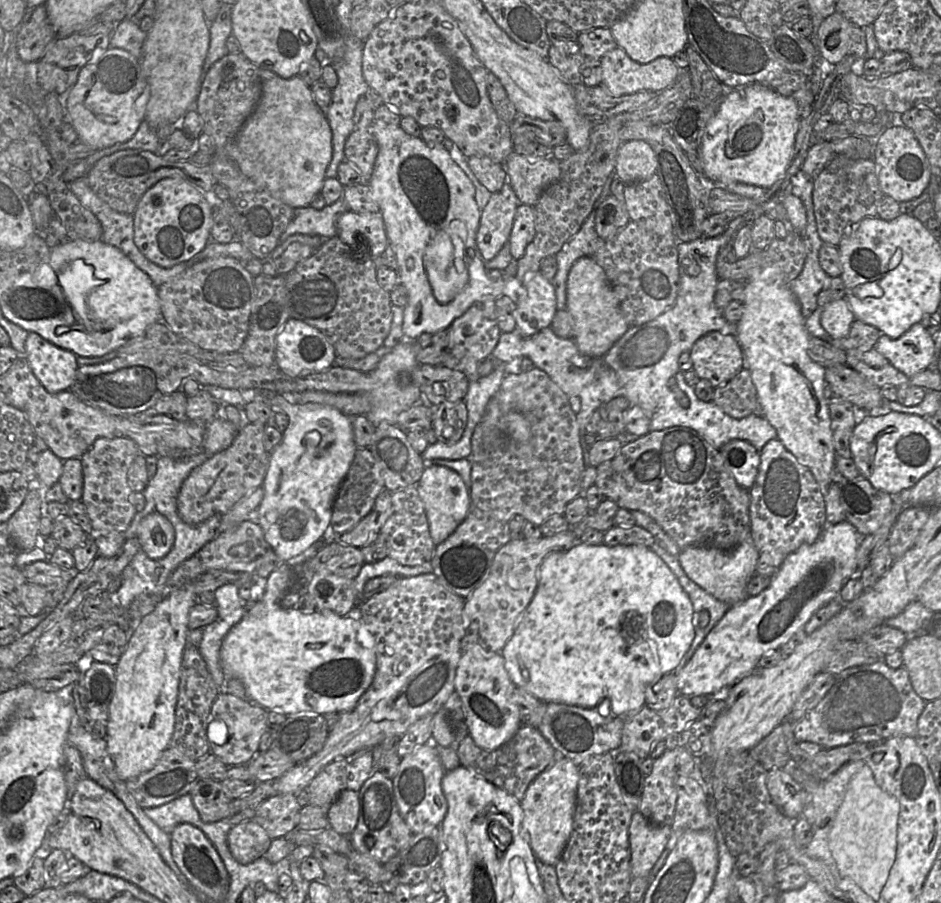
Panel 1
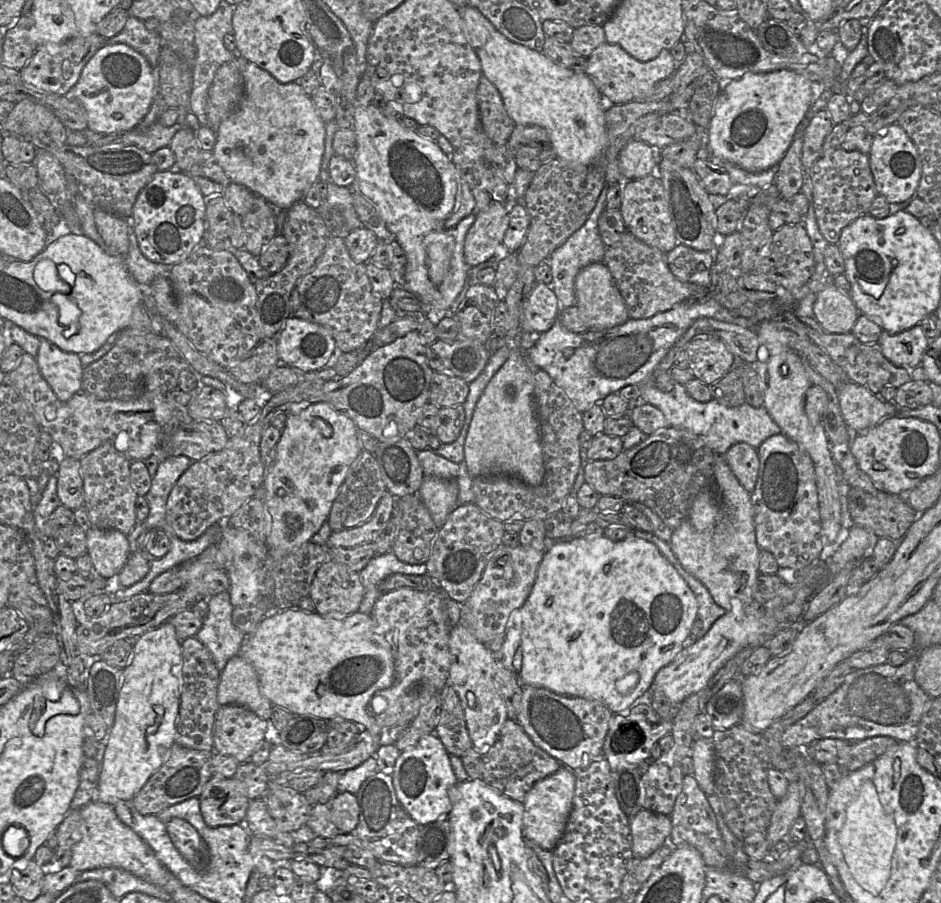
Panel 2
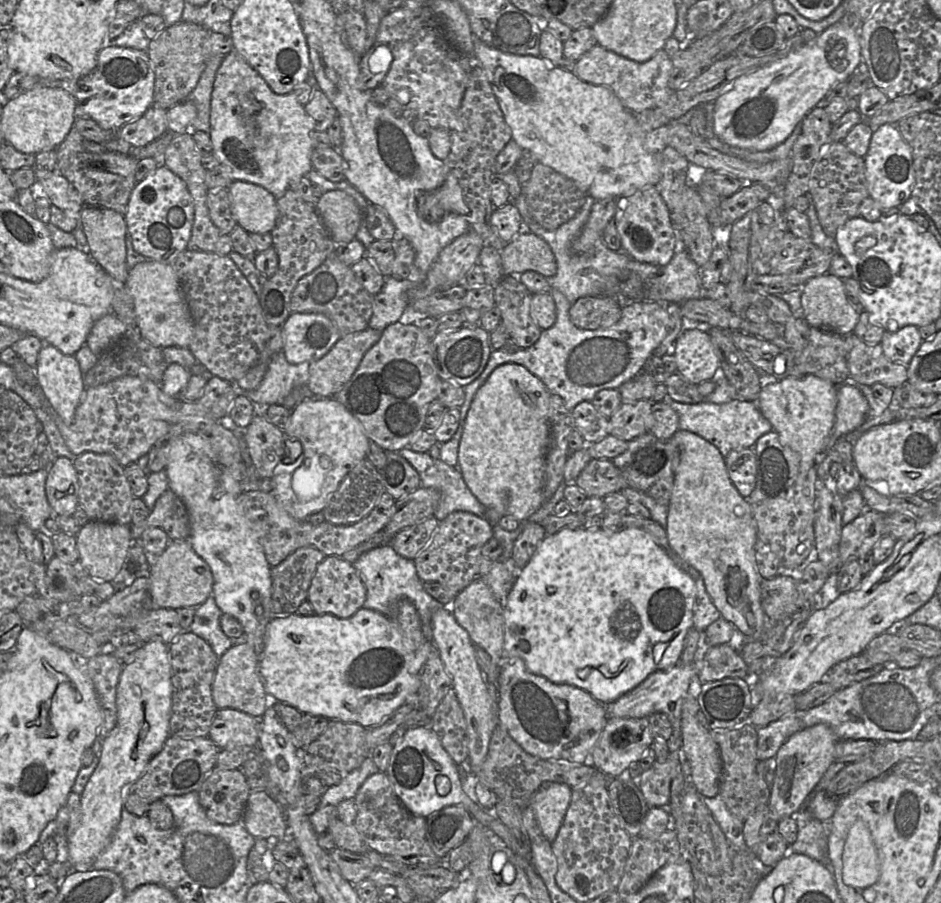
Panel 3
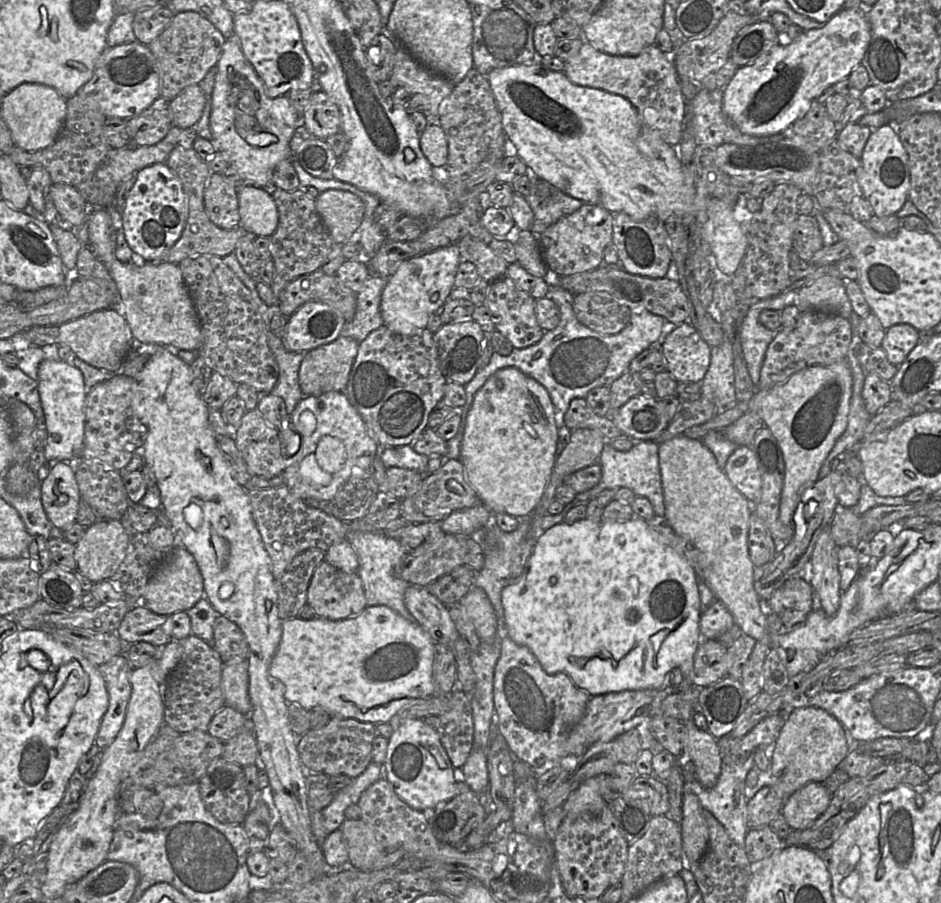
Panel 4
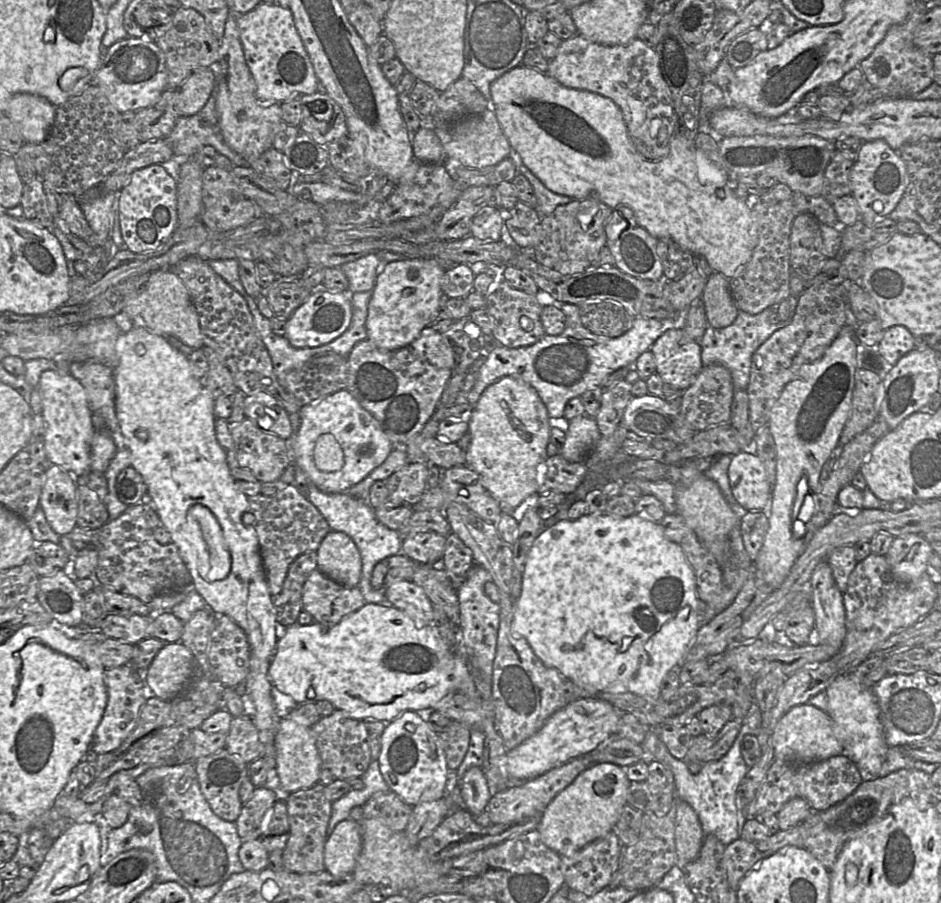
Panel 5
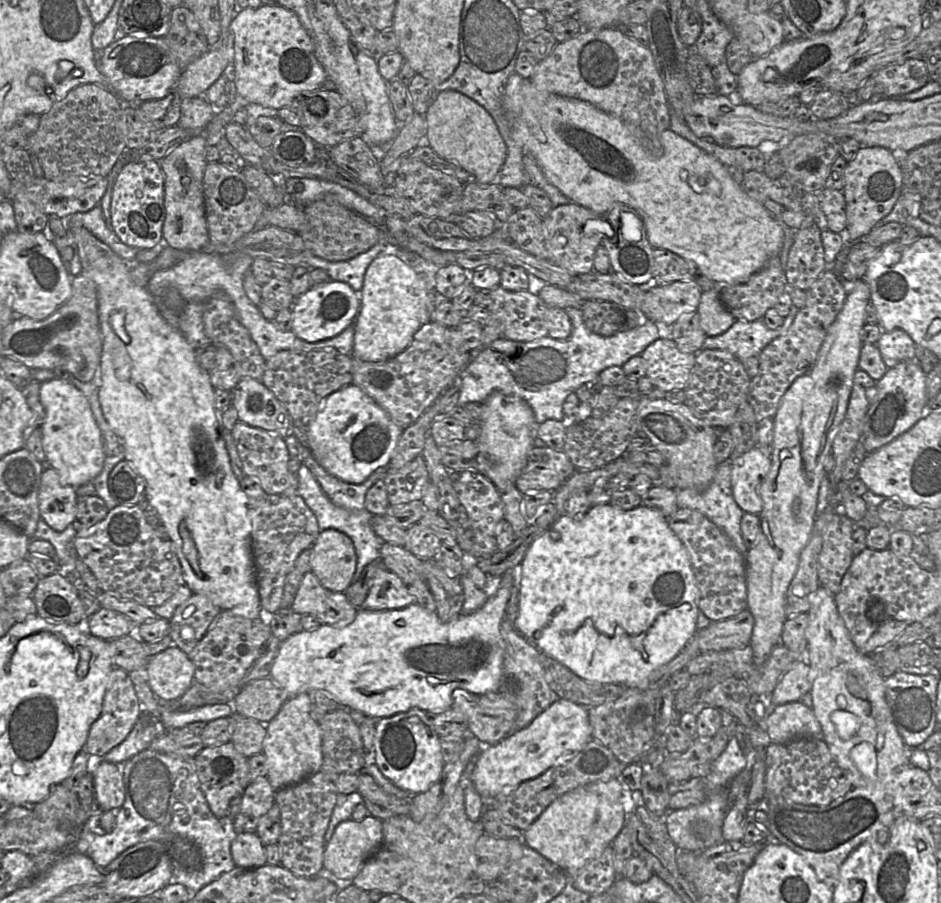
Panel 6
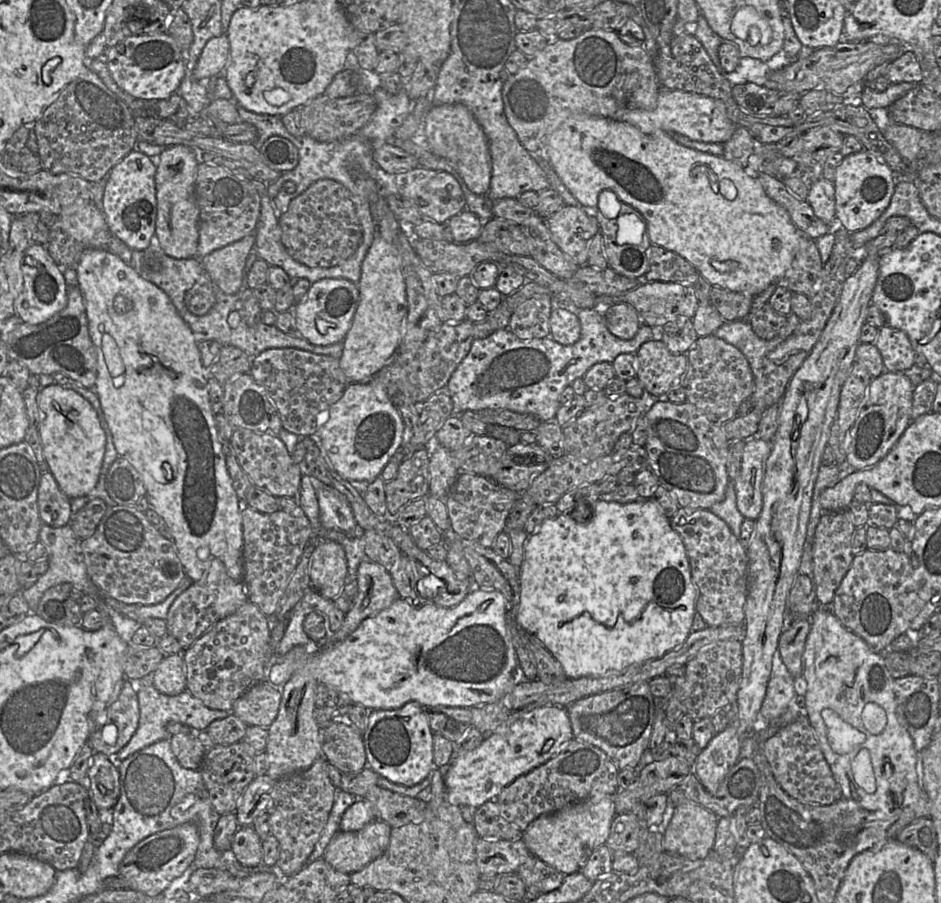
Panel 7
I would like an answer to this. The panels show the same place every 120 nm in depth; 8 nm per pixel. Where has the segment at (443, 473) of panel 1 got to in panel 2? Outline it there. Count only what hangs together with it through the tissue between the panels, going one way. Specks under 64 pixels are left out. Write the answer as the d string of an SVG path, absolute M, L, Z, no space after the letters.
M424 477L417 494L428 509L437 528L440 528L448 515L459 506L458 485L454 480Z

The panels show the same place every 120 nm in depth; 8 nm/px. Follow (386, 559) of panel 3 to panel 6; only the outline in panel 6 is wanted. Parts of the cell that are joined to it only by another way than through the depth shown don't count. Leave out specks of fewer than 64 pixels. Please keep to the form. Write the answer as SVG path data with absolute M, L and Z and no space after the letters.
M305 464L301 465L298 470L297 476L297 494L303 498L306 505L315 514L320 531L327 529L335 529L340 532L343 532L352 540L357 555L357 564L353 576L353 582L357 581L366 566L380 559L380 550L382 545L385 543L383 539L376 535L371 526L371 519L373 517L373 514L371 514L366 509L349 510L334 505L329 499L329 497L322 490L321 486Z

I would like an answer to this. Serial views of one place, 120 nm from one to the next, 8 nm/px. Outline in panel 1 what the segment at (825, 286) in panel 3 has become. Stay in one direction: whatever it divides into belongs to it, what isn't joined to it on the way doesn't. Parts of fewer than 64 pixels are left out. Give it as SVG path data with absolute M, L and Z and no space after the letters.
M845 298L828 302L820 316L822 327L832 339L847 337L854 320L854 313Z

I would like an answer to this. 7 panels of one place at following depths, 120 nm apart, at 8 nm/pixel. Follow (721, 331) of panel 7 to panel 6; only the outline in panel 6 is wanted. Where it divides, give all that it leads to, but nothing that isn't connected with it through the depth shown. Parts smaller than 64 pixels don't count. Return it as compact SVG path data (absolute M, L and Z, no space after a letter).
M792 304L783 324L777 329L769 329L763 319L755 321L736 320L723 334L706 336L703 349L725 350L733 354L744 366L750 378L758 373L761 351L775 338L785 334L798 312Z

